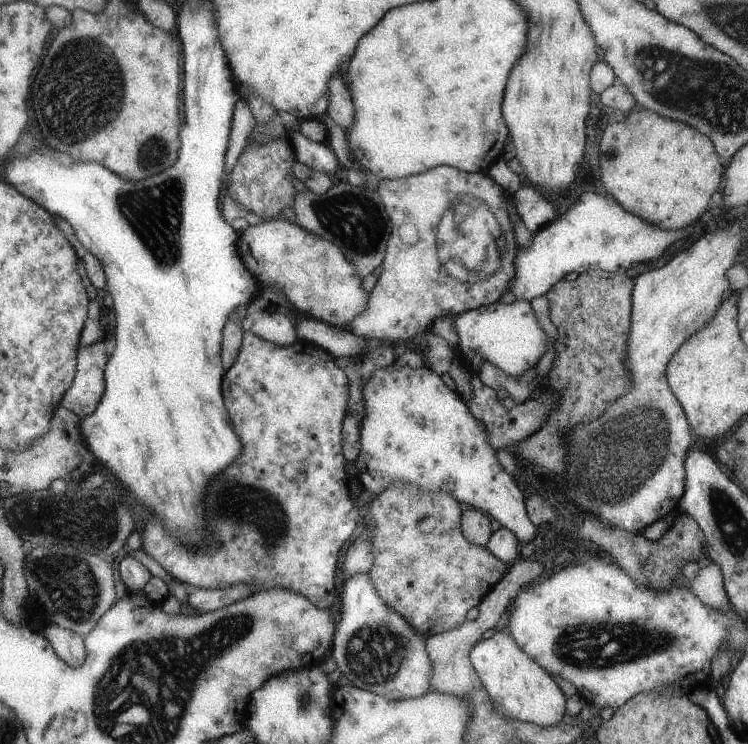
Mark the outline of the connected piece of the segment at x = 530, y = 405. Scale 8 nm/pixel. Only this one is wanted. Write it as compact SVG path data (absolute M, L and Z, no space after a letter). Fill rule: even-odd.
M471 378L470 388L473 393L473 398L471 398L469 402L465 401L465 406L467 406L469 414L483 426L485 436L487 436L487 444L489 444L495 452L504 446L511 447L517 440L523 440L525 437L532 435L539 426L543 424L543 420L547 418L547 414L557 406L557 398L553 396L553 392L549 392L546 389L546 391L544 391L542 395L537 396L535 400L525 400L519 403L519 406L509 408L509 410L503 412L503 416L499 416L499 420L497 420L497 416L495 416L493 410L489 410L489 408L485 408L483 412L479 410L479 382L477 382L477 378Z

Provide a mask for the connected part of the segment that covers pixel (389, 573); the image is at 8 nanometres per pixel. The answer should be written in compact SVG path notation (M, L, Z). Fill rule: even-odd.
M391 482L387 490L366 499L365 528L371 532L371 554L373 566L368 570L371 586L383 600L387 608L399 614L407 624L421 636L430 637L463 624L467 610L479 605L479 602L494 588L494 585L506 574L507 564L495 558L485 545L473 546L459 532L459 504L445 492L423 492L413 484ZM424 518L434 518L435 526L429 533L419 532L418 524Z

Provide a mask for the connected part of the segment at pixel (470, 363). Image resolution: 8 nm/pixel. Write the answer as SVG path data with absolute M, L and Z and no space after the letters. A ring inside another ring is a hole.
M514 300L510 304L492 302L469 309L453 318L453 328L457 332L455 353L471 375L478 374L475 370L483 362L491 362L509 376L521 376L537 364L545 350L545 336L527 300Z

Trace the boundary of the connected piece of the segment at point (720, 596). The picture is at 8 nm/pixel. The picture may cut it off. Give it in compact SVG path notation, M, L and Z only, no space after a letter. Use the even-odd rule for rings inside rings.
M710 562L699 570L699 574L690 583L690 589L705 606L721 612L729 612L732 609L729 599L723 588L721 570L717 564Z

